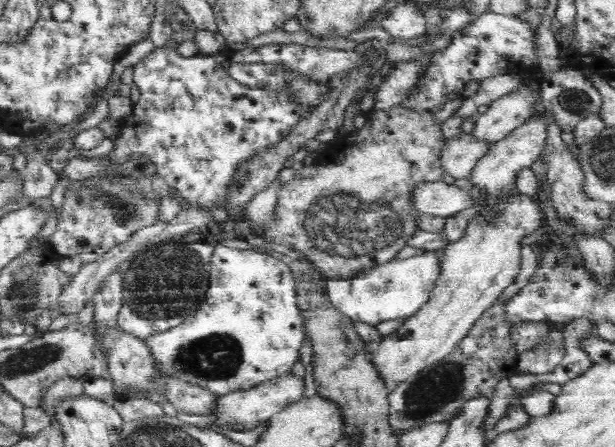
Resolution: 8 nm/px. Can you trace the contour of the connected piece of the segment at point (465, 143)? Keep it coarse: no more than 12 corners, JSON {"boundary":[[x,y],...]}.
{"boundary":[[459,133],[443,150],[450,177],[470,177],[492,141]]}

